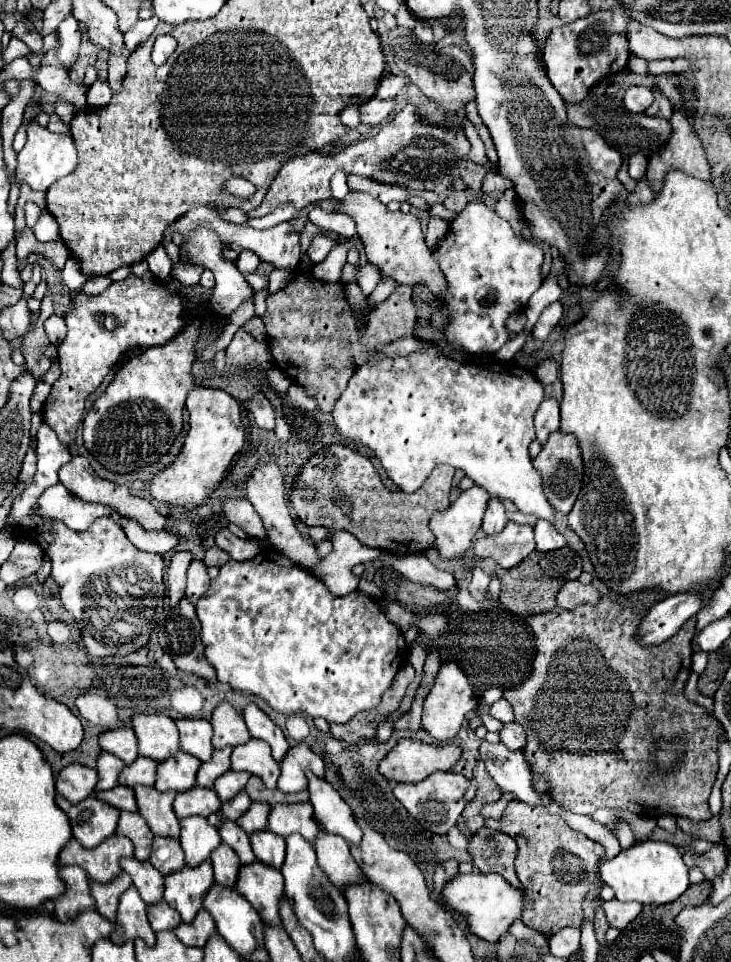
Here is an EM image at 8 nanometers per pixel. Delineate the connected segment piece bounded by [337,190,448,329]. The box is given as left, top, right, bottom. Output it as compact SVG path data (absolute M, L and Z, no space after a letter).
M350 190L345 200L337 202L338 211L349 214L355 221L357 233L364 242L364 252L370 264L378 266L382 274L394 278L398 284L426 284L432 294L438 298L438 306L431 316L431 326L435 329L443 329L448 324L448 280L444 280L444 274L440 272L438 264L432 258L432 252L428 250L424 242L424 234L420 228L420 220L410 212L390 212L386 204L372 198L364 192Z

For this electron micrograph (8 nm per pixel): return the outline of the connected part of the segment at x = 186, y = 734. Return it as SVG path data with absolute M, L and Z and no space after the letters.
M182 718L176 720L180 730L180 748L202 762L208 762L214 748L212 748L212 724L200 718Z

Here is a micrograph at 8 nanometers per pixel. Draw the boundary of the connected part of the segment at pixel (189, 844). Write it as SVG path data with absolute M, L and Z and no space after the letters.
M190 816L180 820L182 834L180 834L180 844L186 854L186 864L190 868L200 866L204 860L210 858L212 850L216 850L222 840L220 834L214 826L208 824L206 818L202 816Z

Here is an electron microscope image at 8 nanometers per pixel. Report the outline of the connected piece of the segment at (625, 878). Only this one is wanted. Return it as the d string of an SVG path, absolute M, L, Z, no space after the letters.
M644 840L636 842L632 848L622 850L612 860L600 864L600 878L606 882L620 902L640 902L640 904L668 904L682 896L688 882L688 868L680 850L668 842Z

